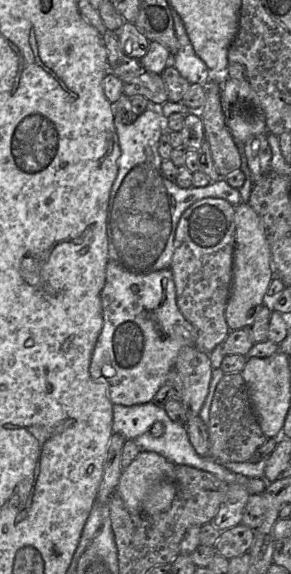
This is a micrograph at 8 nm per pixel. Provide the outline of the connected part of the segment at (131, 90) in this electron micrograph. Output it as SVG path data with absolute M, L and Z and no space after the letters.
M144 69L138 75L117 77L123 82L124 95L129 98L141 95L158 106L168 101L166 86L161 74Z

